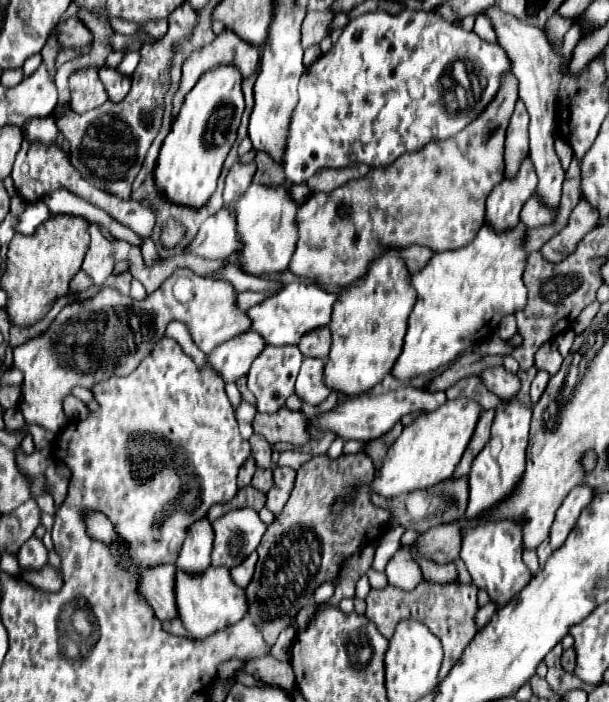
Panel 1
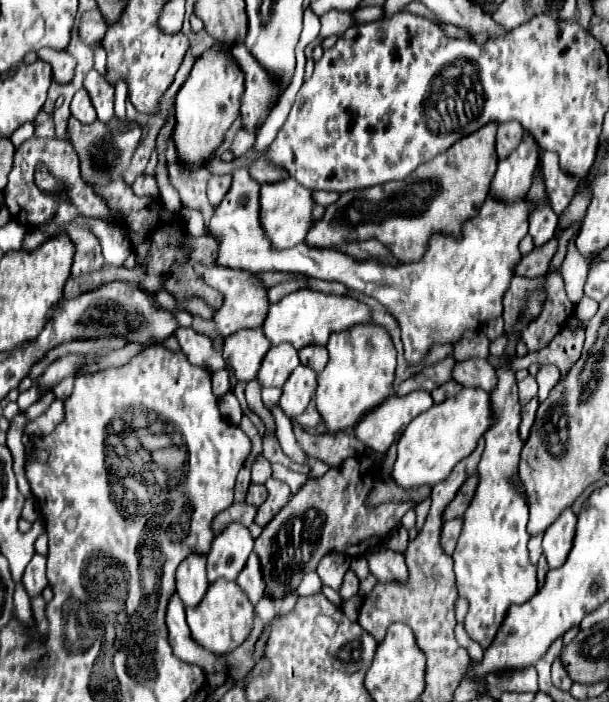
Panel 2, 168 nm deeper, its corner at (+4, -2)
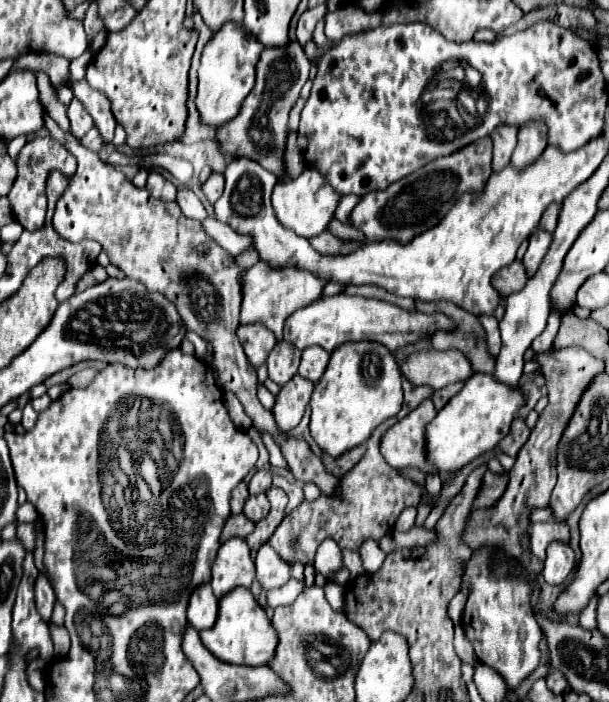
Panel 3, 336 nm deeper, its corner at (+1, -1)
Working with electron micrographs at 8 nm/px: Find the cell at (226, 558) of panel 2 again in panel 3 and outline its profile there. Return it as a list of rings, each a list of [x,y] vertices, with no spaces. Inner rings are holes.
[[[232,537],[228,539],[216,555],[212,565],[212,589],[220,599],[236,587],[250,587],[256,577],[254,561],[250,559],[250,549],[244,539]]]

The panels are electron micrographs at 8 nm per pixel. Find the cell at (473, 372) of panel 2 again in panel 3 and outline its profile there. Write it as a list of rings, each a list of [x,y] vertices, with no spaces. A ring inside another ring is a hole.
[[[420,349],[408,353],[400,363],[402,375],[414,385],[428,385],[434,391],[456,383],[466,381],[472,375],[470,361],[460,351],[434,351]]]

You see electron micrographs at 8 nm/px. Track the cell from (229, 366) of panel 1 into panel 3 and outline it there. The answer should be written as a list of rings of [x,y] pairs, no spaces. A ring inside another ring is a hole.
[[[240,325],[238,327],[238,339],[242,343],[242,349],[248,357],[248,361],[258,367],[266,361],[268,353],[276,345],[274,333],[266,329],[264,325]]]

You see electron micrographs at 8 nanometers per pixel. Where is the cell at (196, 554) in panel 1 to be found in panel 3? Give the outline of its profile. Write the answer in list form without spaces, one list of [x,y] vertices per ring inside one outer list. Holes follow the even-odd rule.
[[[200,585],[188,603],[188,623],[196,629],[212,629],[218,617],[218,599],[214,597],[210,585]]]

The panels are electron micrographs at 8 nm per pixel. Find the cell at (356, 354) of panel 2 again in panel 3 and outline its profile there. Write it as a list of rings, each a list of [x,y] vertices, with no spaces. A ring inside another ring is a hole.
[[[372,341],[346,343],[330,355],[330,363],[312,393],[310,435],[326,455],[340,457],[348,449],[366,443],[380,423],[398,415],[400,407],[402,373],[394,355]]]

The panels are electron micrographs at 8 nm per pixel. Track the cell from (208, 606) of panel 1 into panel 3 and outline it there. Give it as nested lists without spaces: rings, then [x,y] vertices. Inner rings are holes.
[[[234,589],[228,595],[224,595],[218,603],[218,619],[212,629],[200,631],[202,643],[206,649],[222,661],[230,661],[234,665],[264,665],[268,667],[274,659],[274,649],[278,645],[278,633],[272,627],[266,611],[254,601],[254,595],[250,589]]]

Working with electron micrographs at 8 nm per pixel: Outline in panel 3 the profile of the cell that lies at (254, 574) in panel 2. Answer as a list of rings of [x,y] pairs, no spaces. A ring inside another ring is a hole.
[[[264,545],[256,555],[256,577],[264,589],[282,587],[290,579],[290,563],[282,561],[270,545]]]

